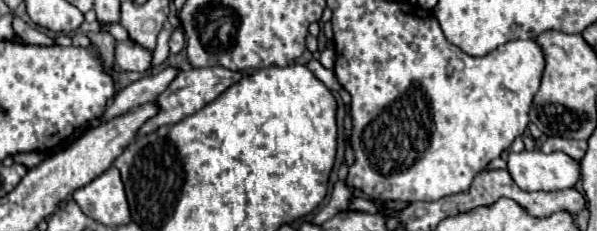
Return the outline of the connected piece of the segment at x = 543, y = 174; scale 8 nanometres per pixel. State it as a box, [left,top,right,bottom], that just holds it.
[506,152,580,190]

